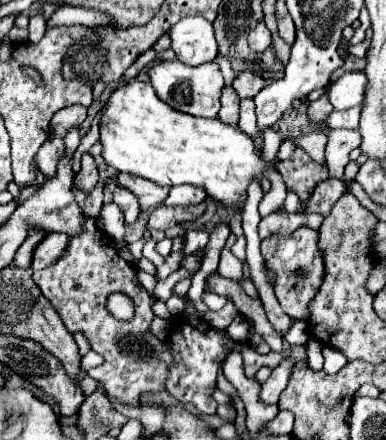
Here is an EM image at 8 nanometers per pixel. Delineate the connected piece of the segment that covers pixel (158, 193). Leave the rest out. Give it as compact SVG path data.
M119 174L117 184L131 190L139 198L141 212L147 212L149 208L161 206L165 202L165 196L169 194L169 188L155 186L155 182L151 182L151 180L141 180L141 178L129 176L129 174L123 174L123 176Z

